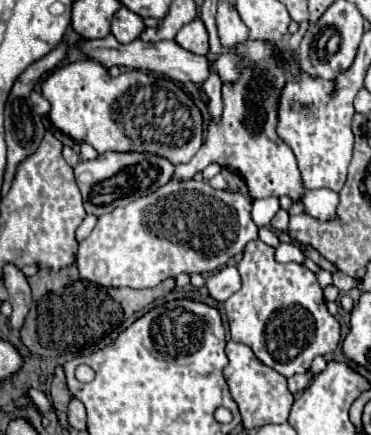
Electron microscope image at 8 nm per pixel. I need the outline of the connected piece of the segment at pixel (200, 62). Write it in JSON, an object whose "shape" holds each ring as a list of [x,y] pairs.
{"shape":[[[105,36],[105,38],[97,38],[97,40],[79,40],[77,48],[91,60],[103,64],[107,70],[113,66],[125,66],[131,70],[141,70],[141,72],[155,72],[155,74],[163,74],[175,82],[195,82],[195,84],[203,84],[209,76],[209,68],[207,68],[207,58],[205,56],[197,56],[191,54],[187,50],[183,50],[175,40],[161,40],[157,44],[149,44],[143,40],[133,40],[129,44],[121,44],[117,42],[115,36]]]}

